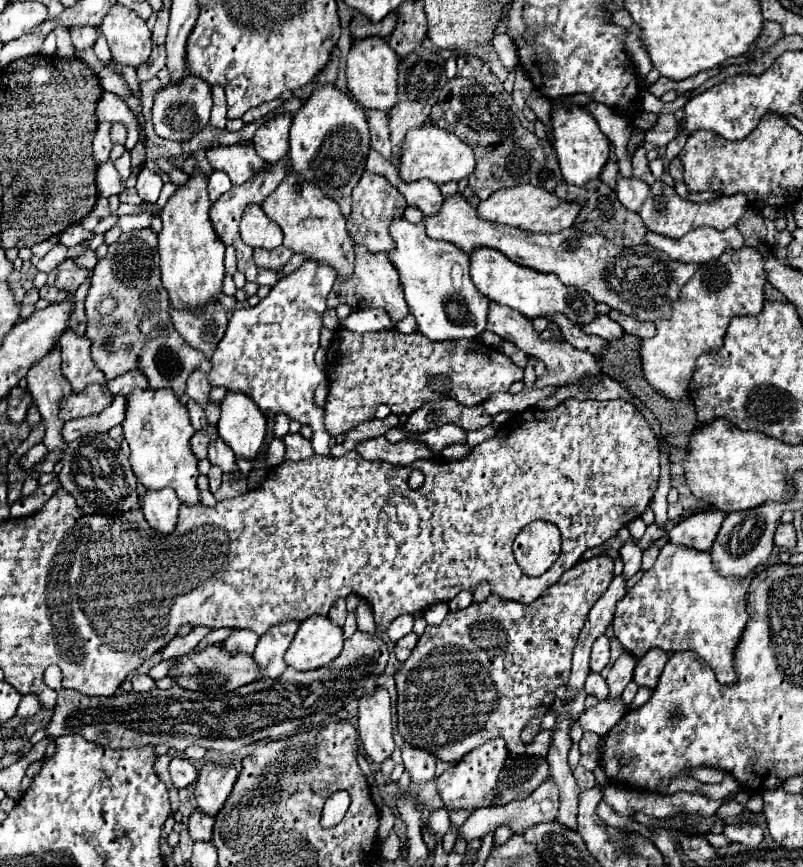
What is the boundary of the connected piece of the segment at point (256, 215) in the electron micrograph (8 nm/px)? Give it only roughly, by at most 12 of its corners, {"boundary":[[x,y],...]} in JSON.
{"boundary":[[258,204],[244,210],[242,240],[252,248],[278,248],[282,230]]}

